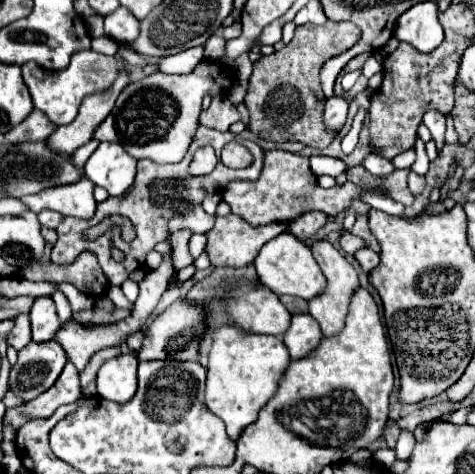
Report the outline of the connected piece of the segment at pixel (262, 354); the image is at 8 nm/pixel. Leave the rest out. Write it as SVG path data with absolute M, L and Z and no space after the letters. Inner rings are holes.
M218 326L212 330L212 348L208 356L208 380L206 380L206 406L212 414L224 420L230 440L238 440L240 434L256 422L260 408L276 394L280 374L288 368L288 348L280 336L240 334L236 326Z

